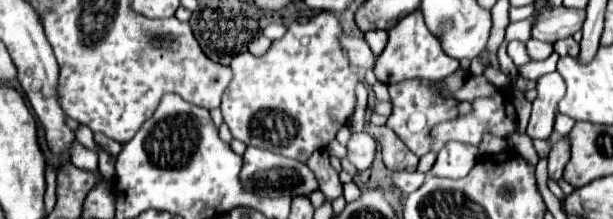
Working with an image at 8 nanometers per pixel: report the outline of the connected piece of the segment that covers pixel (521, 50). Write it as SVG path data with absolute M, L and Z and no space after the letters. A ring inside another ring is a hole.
M509 41L509 43L507 43L507 53L509 53L509 57L513 59L513 63L515 63L517 69L519 69L521 65L525 65L525 63L531 61L531 57L529 57L527 47L525 47L523 41Z

